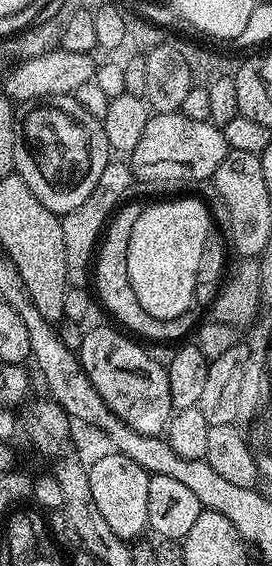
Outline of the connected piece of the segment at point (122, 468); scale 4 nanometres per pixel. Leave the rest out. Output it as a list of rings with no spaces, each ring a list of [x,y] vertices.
[[[107,451],[103,457],[89,462],[88,483],[92,483],[96,507],[100,507],[100,515],[104,515],[108,527],[112,527],[112,531],[116,531],[116,535],[120,535],[120,539],[124,539],[127,543],[141,538],[147,532],[150,478],[151,474],[146,473],[144,467],[140,467],[140,463],[132,463],[132,459],[128,459],[128,455],[123,453]]]

